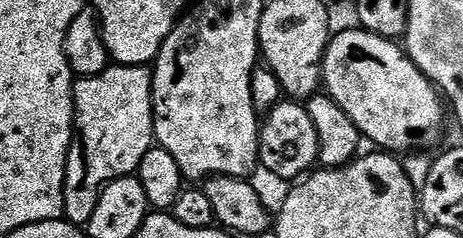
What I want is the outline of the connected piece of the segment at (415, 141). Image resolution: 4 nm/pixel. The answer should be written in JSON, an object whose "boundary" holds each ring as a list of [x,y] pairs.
{"boundary":[[[360,27],[345,29],[342,33],[334,32],[325,49],[325,59],[321,62],[321,76],[327,96],[335,99],[335,103],[339,103],[339,107],[351,115],[351,123],[361,129],[362,138],[366,142],[374,141],[378,150],[405,155],[410,151],[425,151],[428,145],[440,139],[445,113],[447,117],[442,94],[426,79],[423,71],[415,67],[408,53],[396,40],[380,37]]]}

